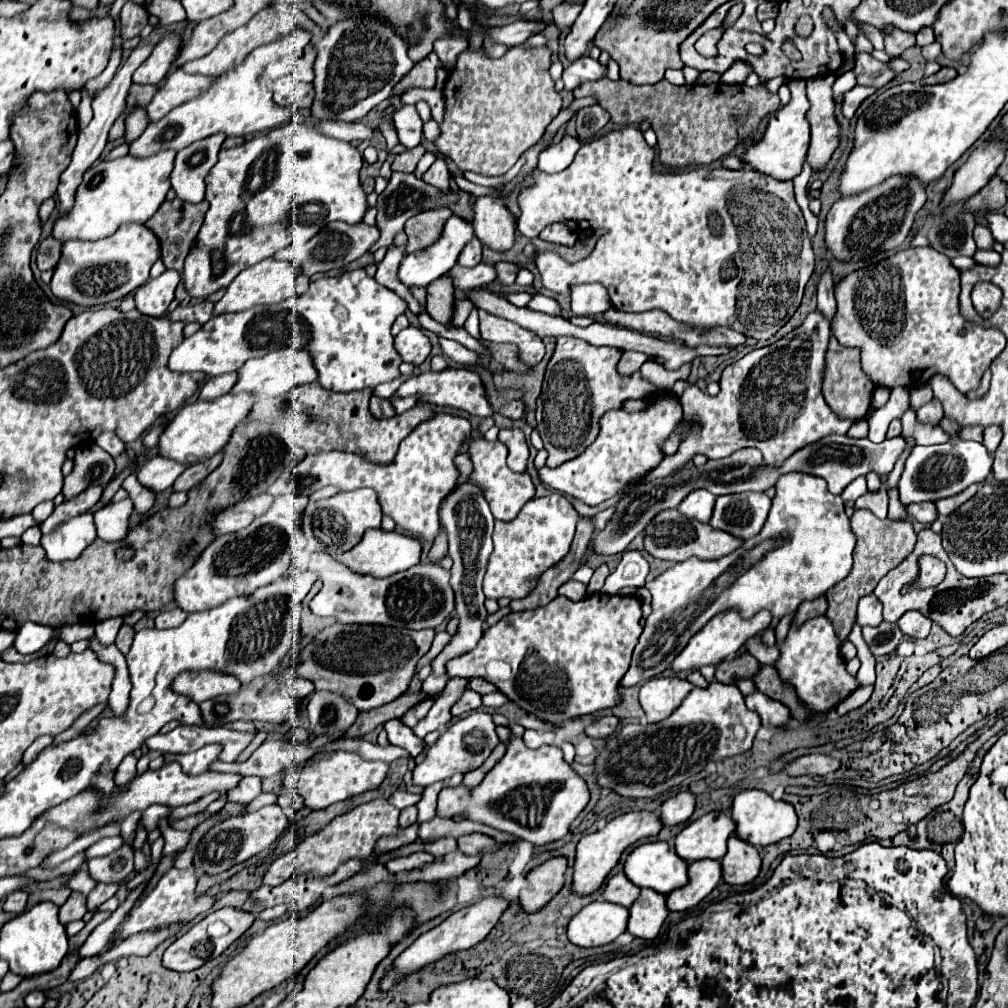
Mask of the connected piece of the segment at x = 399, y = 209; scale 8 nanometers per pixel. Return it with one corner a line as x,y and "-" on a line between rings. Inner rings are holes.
392,173
389,185
387,185
385,191
379,195
377,205
375,205
375,209
377,209
377,225
379,225
379,229
381,229
381,237
379,237
379,241
377,241
368,252
373,253
381,247
391,245
391,243
393,243
393,237
395,237
399,231
403,231
405,221
407,221
409,217
417,215
419,211
431,209
431,207
445,207
445,205
449,205
449,203
453,203
453,201
457,199
457,195
451,193
451,191
449,191
447,195
439,197
439,201
437,201
435,197
437,197
437,189
431,187
431,185
427,185
423,179
417,179
413,173
409,173
409,175
407,175
407,173

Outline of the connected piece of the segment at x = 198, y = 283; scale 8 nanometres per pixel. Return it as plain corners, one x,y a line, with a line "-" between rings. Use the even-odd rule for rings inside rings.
297,119
289,121
283,127
275,127
263,135
257,135
245,141
241,147
223,149
219,153
217,165
207,175
207,193
209,211
197,235
197,247
185,259
185,287
191,297
207,297
229,283
247,267
273,257
279,249
291,243
291,231
301,227
301,237
311,239
331,221
345,221
349,225
357,225
363,221
367,205
367,195
359,183
361,169
361,153
345,141
323,135
315,125
299,123
-
223,249
227,259
227,269
219,275
213,273
211,251

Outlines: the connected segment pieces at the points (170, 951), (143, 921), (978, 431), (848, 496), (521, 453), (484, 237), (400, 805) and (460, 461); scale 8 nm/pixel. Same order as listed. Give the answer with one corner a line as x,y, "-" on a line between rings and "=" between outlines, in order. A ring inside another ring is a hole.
231,907
209,913
203,921
195,923
189,931
185,931
175,943
167,947
167,951
163,953
163,967
171,971
179,971
179,973
199,969
205,961
221,955
235,939
239,939
251,927
253,919
255,917
251,913
245,913
241,909
231,909
=
171,867
159,881
157,885
127,913
127,917
123,919
123,923
117,927
117,931
113,933
113,937
109,939
107,949
115,947
119,941
127,939
129,935
135,935
135,933
143,933
143,931
155,931
155,929
163,929
163,927
169,927
173,923
189,923
193,921
199,913
211,909
211,905
215,903
215,897
209,897
209,895
197,895
195,893
195,885
197,885
198,877
193,868
190,869
175,869
=
979,425
963,427
959,437
961,437
961,439
971,439
971,441
983,441
983,427
979,427
=
859,477
859,479
855,479
853,483
849,483
849,487
841,493
841,497
843,497
843,501
855,501
855,499
859,499
859,497
865,495
865,493
867,493
865,477
=
499,429
499,437
497,437
507,449
507,465
511,469
517,471
527,471
527,459
529,459
529,447
527,441
523,437
523,431
515,431
515,429
=
561,125
559,127
559,131
555,133
555,137
549,141
549,143
537,143
537,145
533,145
531,149
527,149
525,153
523,153
523,157
525,157
525,163
523,163
523,167
521,167
521,171
519,171
519,175
511,181
511,183
507,183
505,187
497,187
495,189
495,195
493,197
489,197
489,195
483,195
483,197
477,197
477,201
475,201
475,205
473,205
473,229
475,229
475,235
477,235
477,239
481,241
481,243
485,243
487,247
491,247
493,251
507,251
507,249
511,249
511,245
513,245
513,241
515,241
515,215
509,211
509,207
507,207
507,197
519,187
519,185
523,185
529,177
533,177
533,171
537,169
537,157
539,157
539,153
543,151
543,149
547,149
549,145
553,145
553,143
557,143
561,137
565,137
565,131
567,129
567,125
=
397,789
391,797
389,797
389,801
399,810
405,809
405,807
409,807
409,805
419,803
419,799
421,799
421,795
413,795
413,793
401,791
401,789
=
468,453
458,454
454,462
460,473
457,484
454,487
456,488
460,486
462,483
464,483
469,478
469,475
473,471
473,464
471,463
471,459

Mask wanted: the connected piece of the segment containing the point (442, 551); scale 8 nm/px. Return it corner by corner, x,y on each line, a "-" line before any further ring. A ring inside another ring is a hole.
443,525
439,529
439,535
431,547
431,553
429,553
429,559
435,563
437,559
443,559
447,555
447,533
443,531

